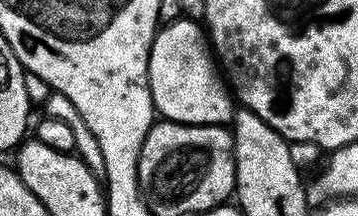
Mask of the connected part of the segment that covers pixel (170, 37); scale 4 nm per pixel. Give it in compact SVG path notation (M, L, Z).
M180 19L171 25L163 25L156 32L155 40L151 42L151 57L147 61L147 81L151 85L151 103L166 120L185 125L223 125L232 120L233 97L217 68L208 34L200 22Z

